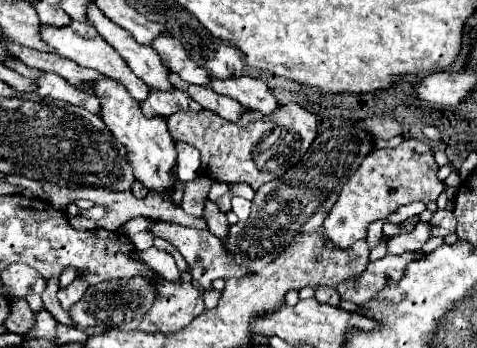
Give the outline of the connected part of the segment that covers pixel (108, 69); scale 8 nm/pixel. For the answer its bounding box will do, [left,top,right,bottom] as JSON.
[42,21,150,101]

